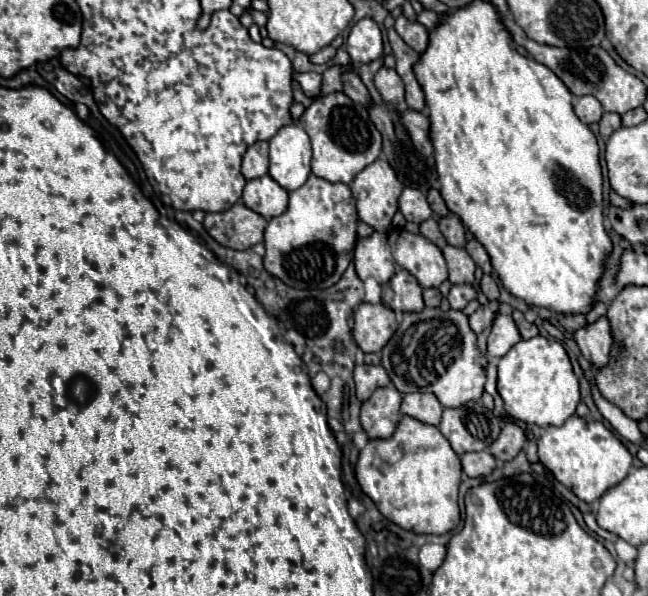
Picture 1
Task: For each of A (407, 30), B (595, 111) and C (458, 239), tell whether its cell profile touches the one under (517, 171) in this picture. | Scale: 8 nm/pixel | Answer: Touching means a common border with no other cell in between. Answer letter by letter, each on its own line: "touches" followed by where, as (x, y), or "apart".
A: touches (428, 44)
B: touches (577, 115)
C: touches (459, 218)

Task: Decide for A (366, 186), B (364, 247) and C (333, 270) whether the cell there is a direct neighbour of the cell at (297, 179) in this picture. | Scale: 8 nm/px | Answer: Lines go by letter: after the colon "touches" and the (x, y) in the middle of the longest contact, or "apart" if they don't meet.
A: apart
B: apart
C: touches (302, 184)

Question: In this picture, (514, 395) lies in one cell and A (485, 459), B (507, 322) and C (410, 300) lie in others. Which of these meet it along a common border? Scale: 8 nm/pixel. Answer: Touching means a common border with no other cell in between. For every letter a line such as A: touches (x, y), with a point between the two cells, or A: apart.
A: apart
B: touches (509, 349)
C: apart

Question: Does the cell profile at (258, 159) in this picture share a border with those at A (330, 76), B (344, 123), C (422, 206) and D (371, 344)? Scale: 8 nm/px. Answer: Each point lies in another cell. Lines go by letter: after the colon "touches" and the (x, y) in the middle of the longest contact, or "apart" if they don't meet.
A: apart
B: apart
C: apart
D: apart

